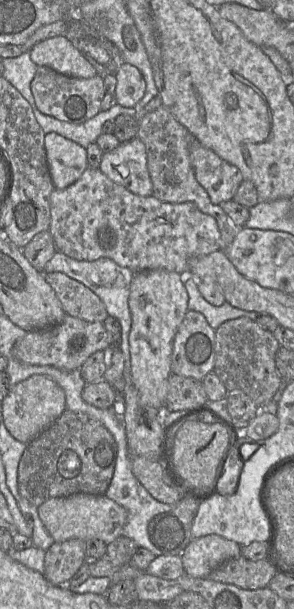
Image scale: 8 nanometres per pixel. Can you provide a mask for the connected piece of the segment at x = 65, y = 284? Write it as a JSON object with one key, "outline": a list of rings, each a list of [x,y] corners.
{"outline":[[[62,272],[43,273],[43,276],[60,300],[65,314],[102,323],[109,316],[102,300],[82,283]]]}

